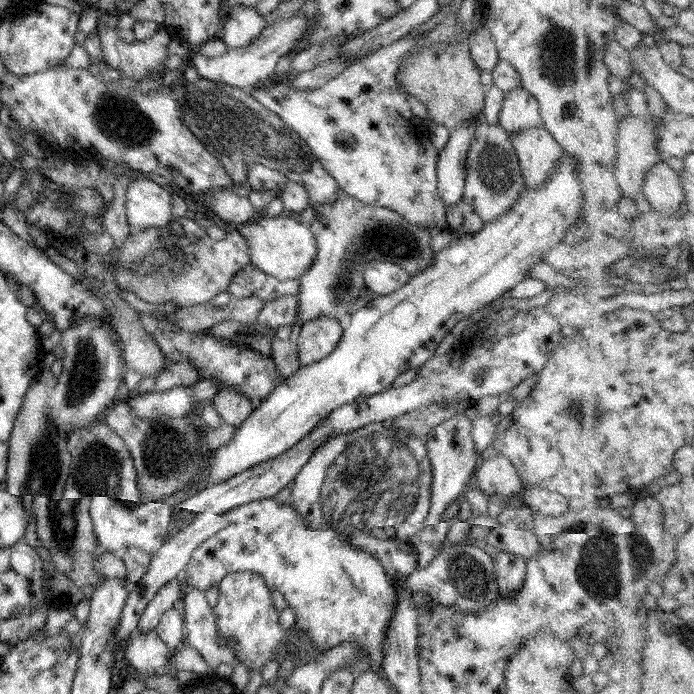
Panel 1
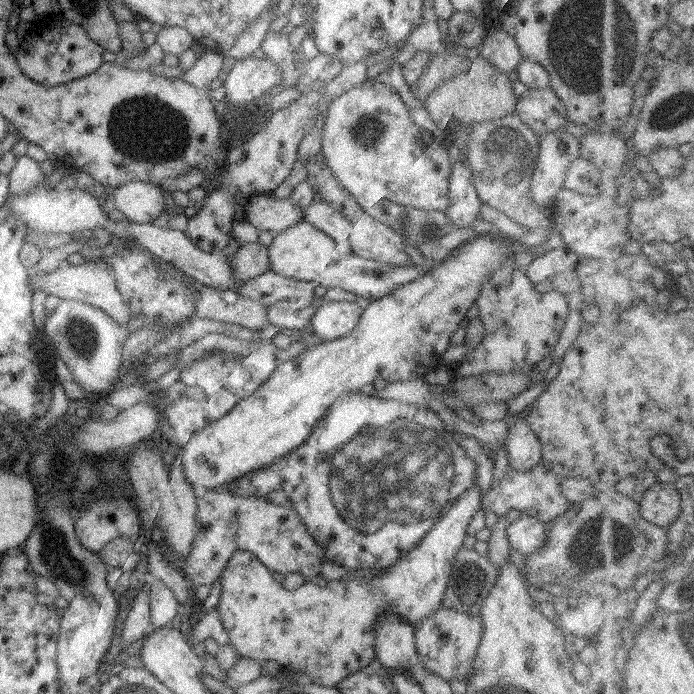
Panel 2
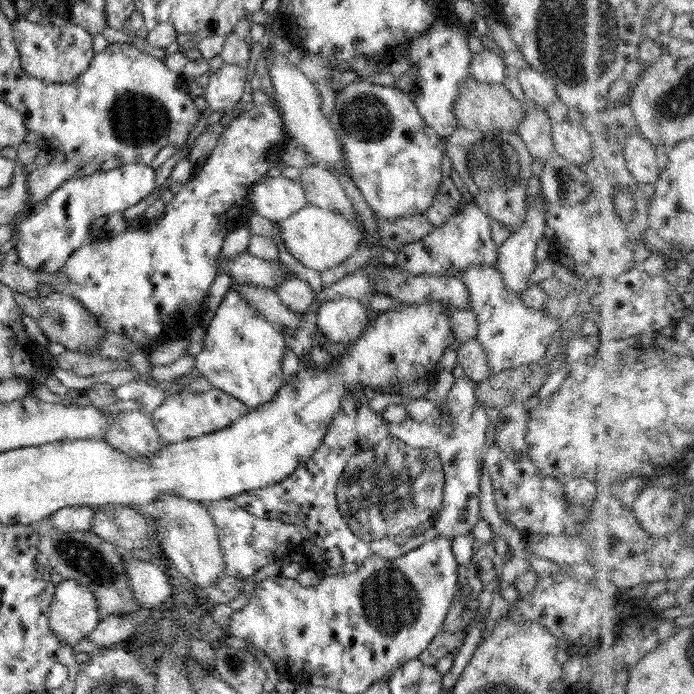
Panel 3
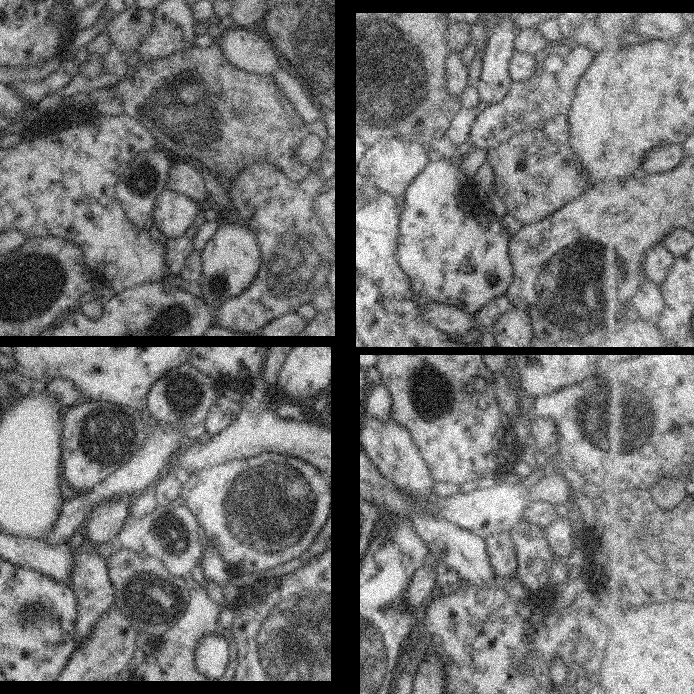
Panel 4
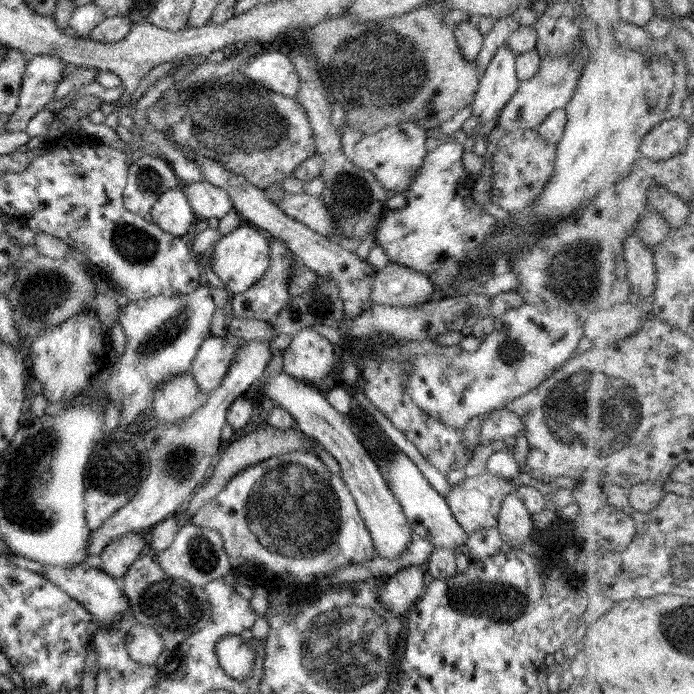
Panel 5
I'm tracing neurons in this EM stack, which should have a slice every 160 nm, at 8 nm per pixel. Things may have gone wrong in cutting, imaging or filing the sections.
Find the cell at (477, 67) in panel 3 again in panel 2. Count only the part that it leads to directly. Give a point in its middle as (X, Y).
(498, 48)

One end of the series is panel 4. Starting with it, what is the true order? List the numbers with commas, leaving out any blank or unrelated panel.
4, 5, 1, 2, 3

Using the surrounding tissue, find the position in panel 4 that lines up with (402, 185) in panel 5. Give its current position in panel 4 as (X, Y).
(413, 199)

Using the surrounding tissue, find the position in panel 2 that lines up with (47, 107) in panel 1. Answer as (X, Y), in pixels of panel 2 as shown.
(73, 121)

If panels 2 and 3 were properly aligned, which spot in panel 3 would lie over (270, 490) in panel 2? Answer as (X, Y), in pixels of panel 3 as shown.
(284, 505)

